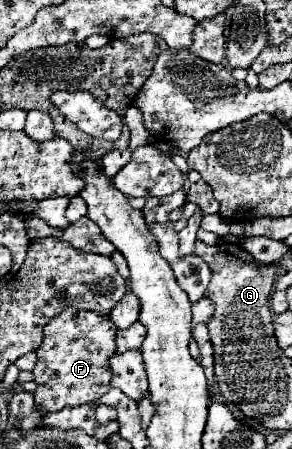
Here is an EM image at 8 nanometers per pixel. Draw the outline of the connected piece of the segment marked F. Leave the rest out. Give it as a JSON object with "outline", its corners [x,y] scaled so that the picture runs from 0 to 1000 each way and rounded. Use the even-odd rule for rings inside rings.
{"outline":[[[226,686],[192,708],[178,708],[171,722],[151,726],[151,757],[137,775],[123,780],[130,806],[110,824],[116,846],[130,855],[116,873],[123,900],[151,909],[158,918],[192,918],[192,913],[212,913],[219,904],[281,904],[356,882],[377,869],[370,864],[370,793],[397,784],[390,753],[397,753],[397,735],[384,731],[384,713],[370,713],[370,704],[336,704],[329,695]]]}

